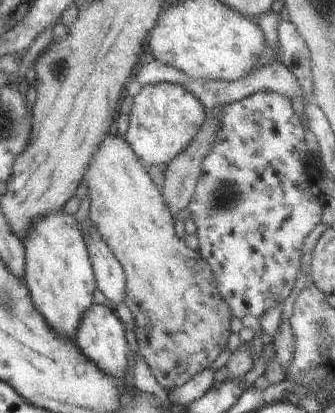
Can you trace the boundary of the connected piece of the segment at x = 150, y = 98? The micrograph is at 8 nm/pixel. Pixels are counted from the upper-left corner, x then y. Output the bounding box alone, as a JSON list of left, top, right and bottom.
[123,82,205,168]

